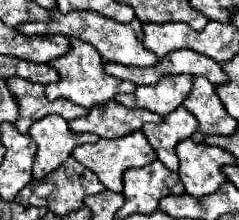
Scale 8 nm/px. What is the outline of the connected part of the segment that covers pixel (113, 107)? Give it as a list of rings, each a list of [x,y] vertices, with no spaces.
[[[108,101],[106,105],[90,109],[88,117],[68,121],[68,125],[74,133],[94,133],[102,139],[116,139],[142,129],[148,121],[160,123],[162,117],[148,109],[126,109],[118,101]]]

